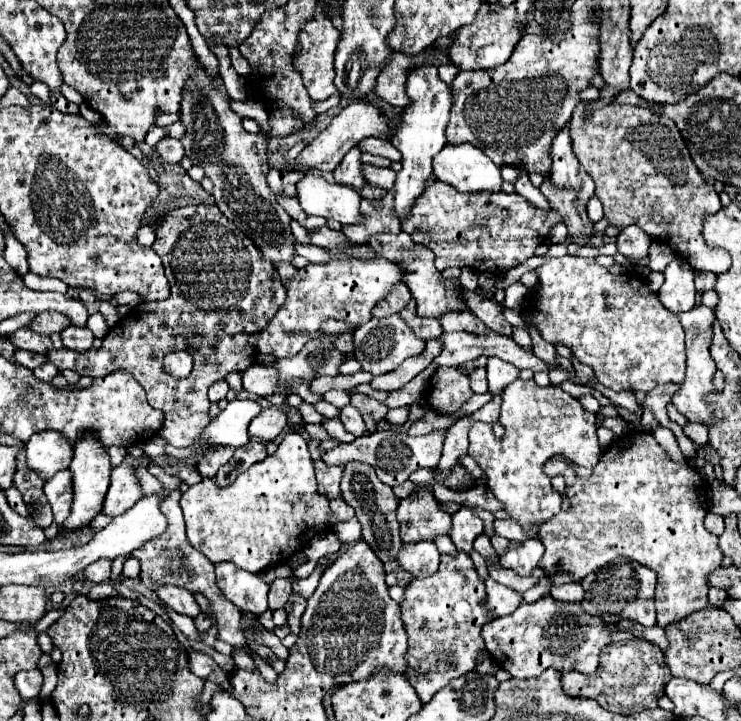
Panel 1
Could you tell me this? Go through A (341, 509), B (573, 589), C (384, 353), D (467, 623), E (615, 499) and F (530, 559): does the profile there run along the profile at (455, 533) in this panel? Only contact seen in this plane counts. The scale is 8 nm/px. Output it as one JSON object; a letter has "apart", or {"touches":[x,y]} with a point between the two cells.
{"A":"apart","B":"apart","C":"apart","D":{"touches":[464,551]},"E":"apart","F":"apart"}

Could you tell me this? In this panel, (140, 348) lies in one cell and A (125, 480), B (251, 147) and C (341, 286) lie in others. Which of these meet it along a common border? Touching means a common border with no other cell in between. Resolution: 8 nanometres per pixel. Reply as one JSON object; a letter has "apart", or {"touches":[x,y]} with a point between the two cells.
{"A":"apart","B":{"touches":[243,233]},"C":{"touches":[267,323]}}

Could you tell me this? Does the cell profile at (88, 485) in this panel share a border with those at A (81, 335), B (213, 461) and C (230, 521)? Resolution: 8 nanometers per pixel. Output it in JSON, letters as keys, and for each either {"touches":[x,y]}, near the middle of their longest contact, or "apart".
{"A":"apart","B":"apart","C":"apart"}

